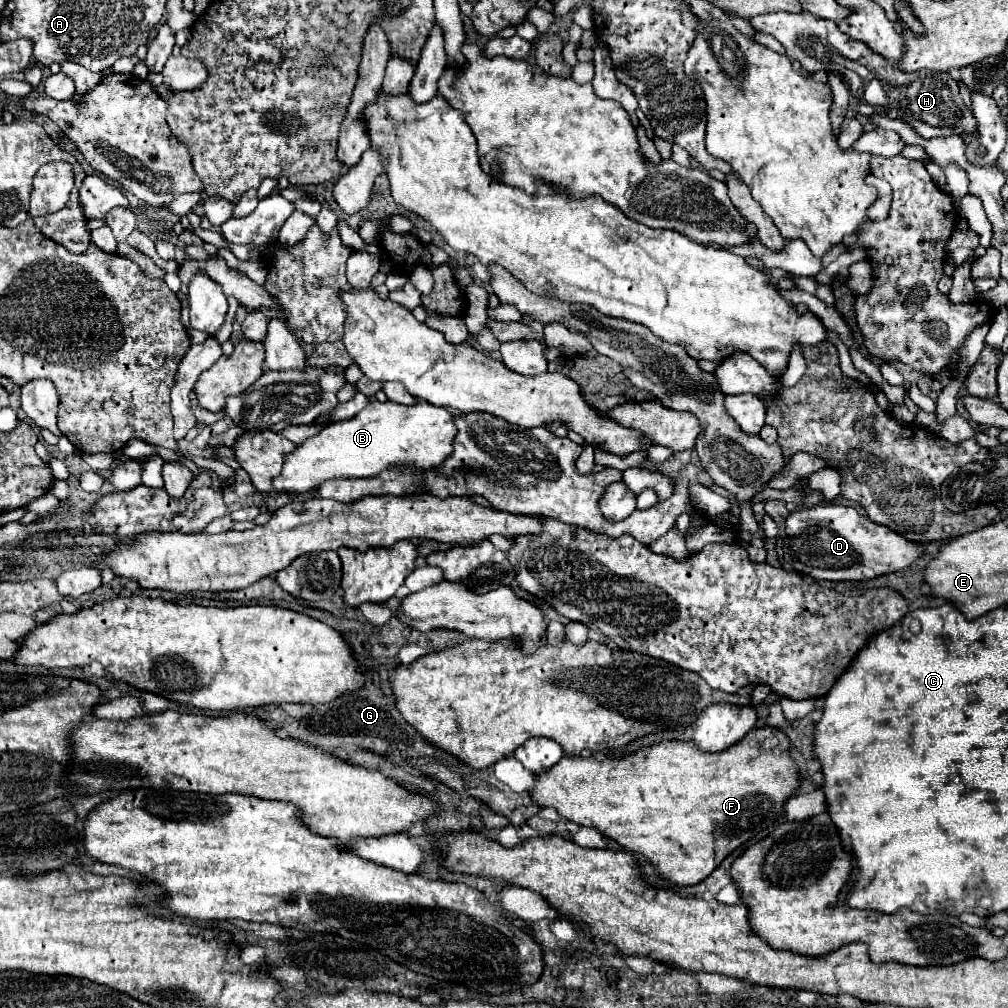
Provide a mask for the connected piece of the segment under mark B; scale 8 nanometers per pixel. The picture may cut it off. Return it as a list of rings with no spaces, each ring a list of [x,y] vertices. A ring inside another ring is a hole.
[[[370,402],[350,420],[332,422],[316,436],[286,454],[280,476],[274,478],[274,496],[308,494],[332,478],[374,478],[388,468],[430,470],[438,468],[452,454],[456,428],[452,414],[426,402],[402,406],[396,402]]]

